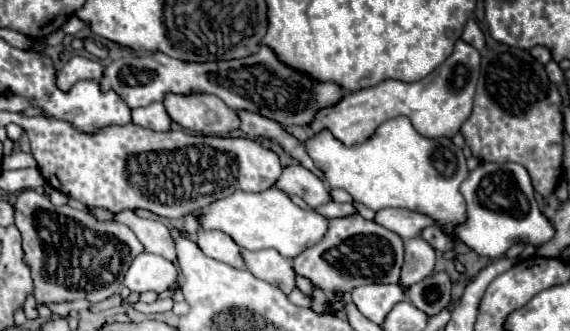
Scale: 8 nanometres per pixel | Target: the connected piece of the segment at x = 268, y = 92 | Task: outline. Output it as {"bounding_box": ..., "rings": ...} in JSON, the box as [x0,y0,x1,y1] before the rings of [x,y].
{"bounding_box":[101,47,341,127],"rings":[[[261,47],[255,55],[245,57],[245,59],[235,59],[235,61],[213,61],[213,63],[183,63],[177,61],[165,53],[153,53],[147,57],[123,57],[113,61],[109,67],[105,67],[103,77],[101,77],[101,91],[115,91],[129,109],[149,105],[153,101],[163,101],[163,95],[173,91],[173,93],[189,93],[189,91],[205,91],[221,97],[225,105],[231,109],[247,109],[253,113],[261,113],[267,119],[273,119],[281,125],[301,125],[305,127],[311,119],[313,113],[321,107],[333,105],[341,97],[341,87],[335,83],[317,83],[309,75],[301,75],[291,67],[285,67],[275,53],[269,47]]]}

